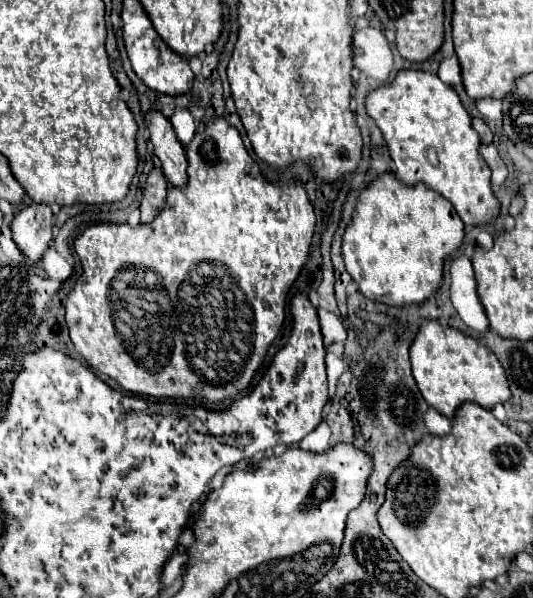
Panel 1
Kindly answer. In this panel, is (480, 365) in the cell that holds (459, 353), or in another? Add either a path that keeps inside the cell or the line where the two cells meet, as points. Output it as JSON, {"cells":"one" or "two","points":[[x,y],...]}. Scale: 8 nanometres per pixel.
{"cells":"one","points":[[468,355]]}

